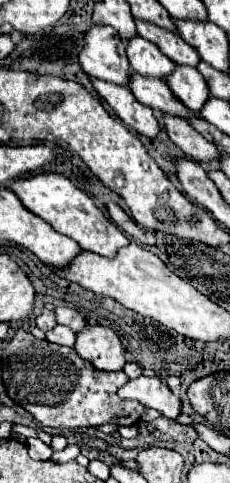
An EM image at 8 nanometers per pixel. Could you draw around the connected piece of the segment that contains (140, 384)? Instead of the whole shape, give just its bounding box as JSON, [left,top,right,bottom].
[118,375,182,419]

